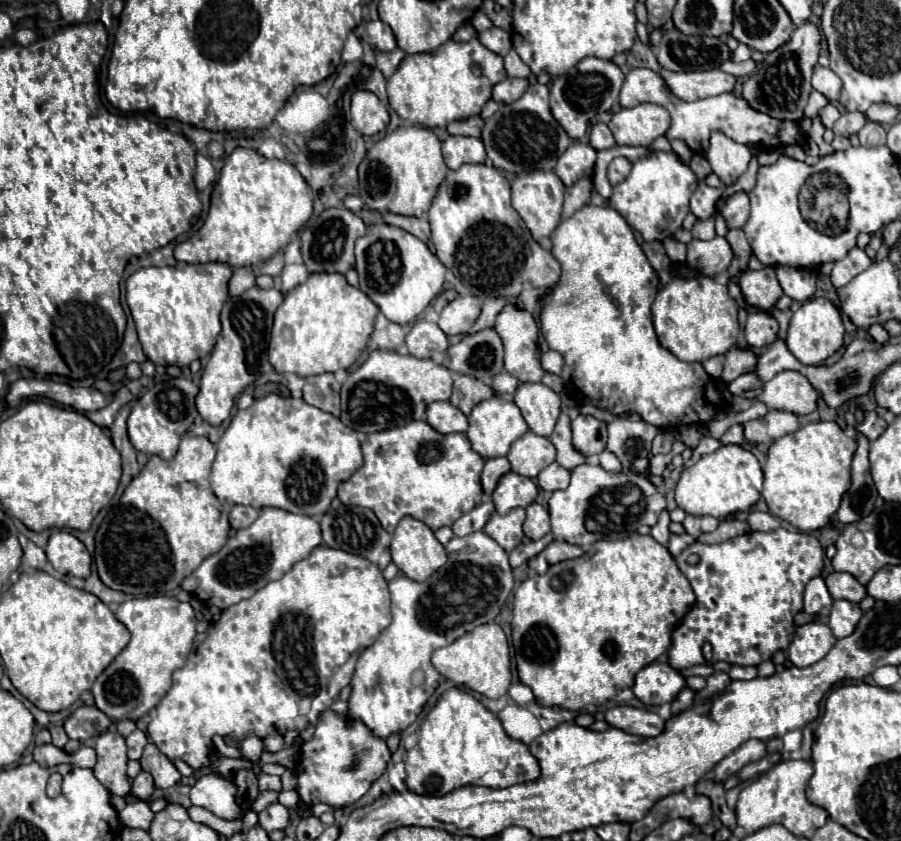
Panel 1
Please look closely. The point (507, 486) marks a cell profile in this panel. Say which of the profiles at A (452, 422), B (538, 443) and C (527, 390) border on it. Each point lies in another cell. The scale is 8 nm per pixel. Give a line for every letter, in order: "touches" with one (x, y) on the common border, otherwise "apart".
A: apart
B: touches (521, 474)
C: apart

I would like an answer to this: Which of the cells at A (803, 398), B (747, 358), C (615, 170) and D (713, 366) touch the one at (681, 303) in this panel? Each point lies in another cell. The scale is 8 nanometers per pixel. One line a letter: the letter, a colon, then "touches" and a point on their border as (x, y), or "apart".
A: apart
B: touches (730, 348)
C: apart
D: touches (713, 356)

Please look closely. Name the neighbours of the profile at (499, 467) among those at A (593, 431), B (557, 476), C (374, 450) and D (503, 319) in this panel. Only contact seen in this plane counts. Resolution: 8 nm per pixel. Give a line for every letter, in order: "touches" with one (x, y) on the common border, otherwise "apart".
A: apart
B: apart
C: touches (481, 481)
D: apart

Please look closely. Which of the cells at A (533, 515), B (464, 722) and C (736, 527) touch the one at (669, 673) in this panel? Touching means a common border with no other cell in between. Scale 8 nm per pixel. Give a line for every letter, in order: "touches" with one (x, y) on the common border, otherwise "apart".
A: apart
B: apart
C: apart

